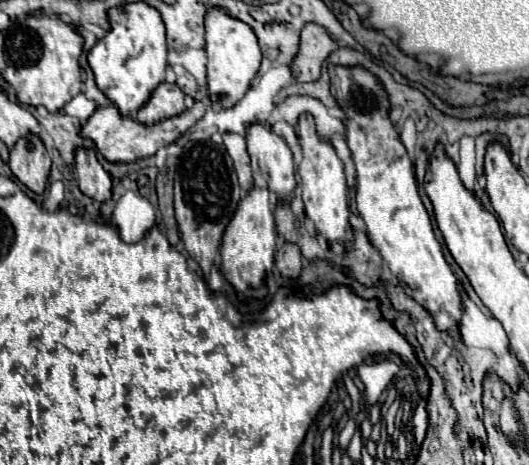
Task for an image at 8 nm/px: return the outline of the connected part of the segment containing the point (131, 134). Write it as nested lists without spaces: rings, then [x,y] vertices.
[[[206,97],[204,101],[198,101],[194,103],[190,109],[186,109],[182,115],[178,117],[172,117],[172,119],[166,119],[162,123],[156,123],[156,125],[140,125],[138,121],[134,119],[124,119],[118,109],[114,105],[110,107],[104,107],[104,109],[96,109],[92,113],[92,117],[80,127],[80,137],[84,139],[90,139],[94,143],[94,149],[100,151],[100,155],[110,161],[110,163],[134,163],[138,159],[146,159],[146,157],[152,157],[158,149],[174,143],[186,129],[190,129],[204,113],[204,107],[210,105],[210,99]]]

